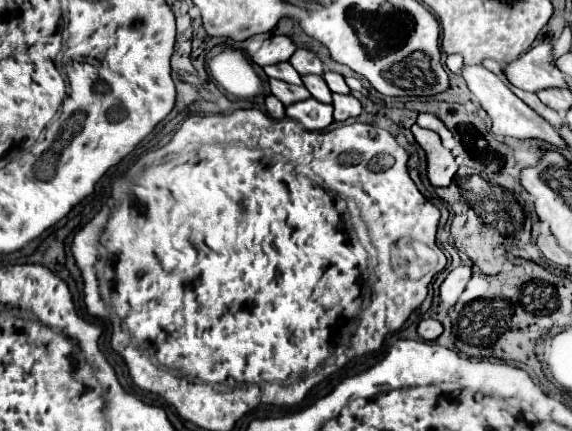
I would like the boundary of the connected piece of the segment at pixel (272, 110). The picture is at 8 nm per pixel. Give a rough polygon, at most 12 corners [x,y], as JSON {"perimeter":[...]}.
{"perimeter":[[268,95],[268,115],[272,119],[284,119],[284,105],[274,95]]}

